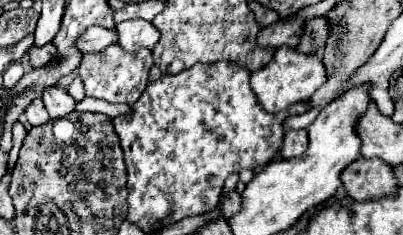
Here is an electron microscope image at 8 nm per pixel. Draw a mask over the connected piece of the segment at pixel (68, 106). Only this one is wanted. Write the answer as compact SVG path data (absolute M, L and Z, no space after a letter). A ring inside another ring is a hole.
M54 85L54 87L48 87L42 95L42 101L50 113L50 119L60 119L60 117L66 117L68 113L74 111L74 97L60 85Z

